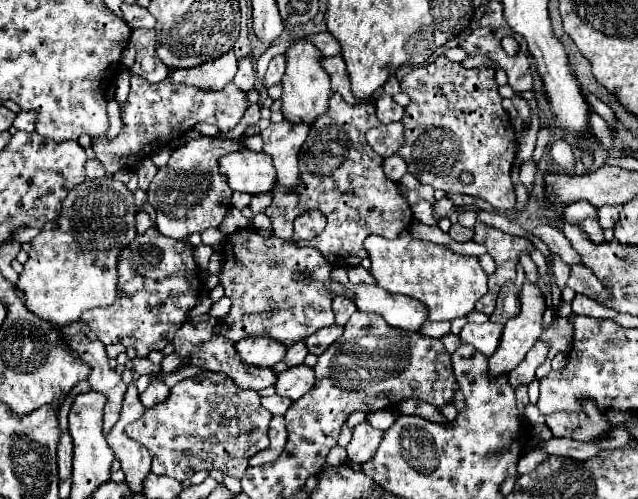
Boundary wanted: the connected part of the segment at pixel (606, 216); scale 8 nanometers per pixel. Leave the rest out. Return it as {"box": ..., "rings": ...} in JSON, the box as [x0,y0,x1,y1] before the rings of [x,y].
{"box":[598,206,622,230],"rings":[[[602,206],[602,208],[598,208],[600,226],[602,226],[604,230],[614,228],[616,222],[618,222],[618,218],[620,218],[620,210],[622,210],[622,206]]]}

